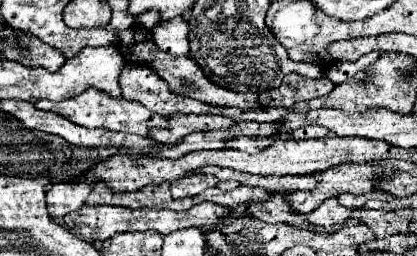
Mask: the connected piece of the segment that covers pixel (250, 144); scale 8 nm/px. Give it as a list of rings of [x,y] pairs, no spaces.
[[[242,136],[226,142],[228,148],[238,149],[250,154],[260,152],[271,146],[275,141],[274,137],[250,137]]]

